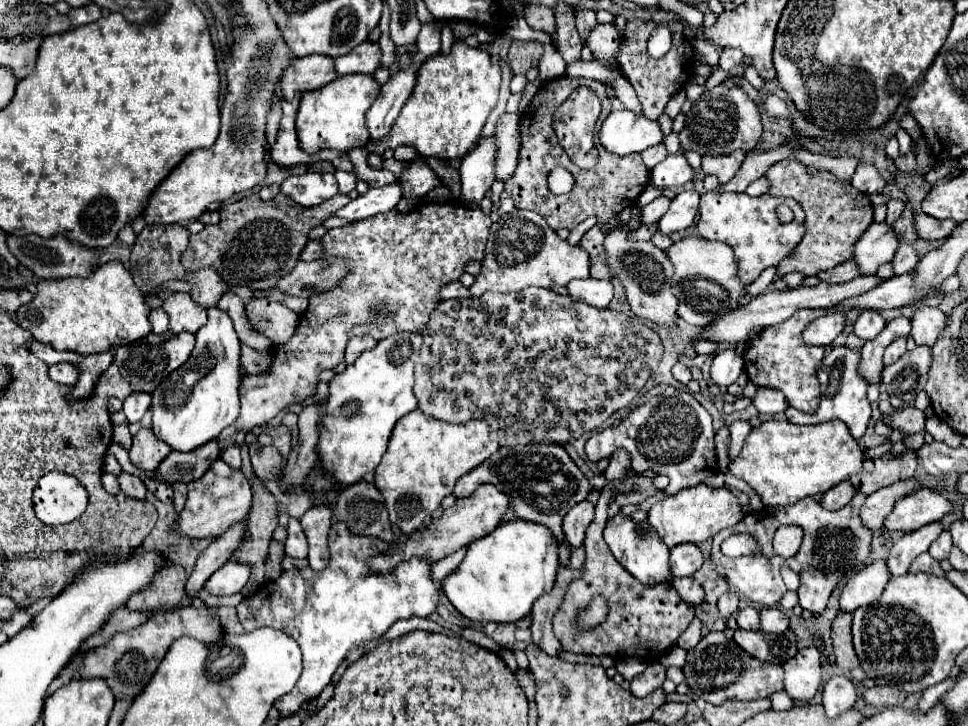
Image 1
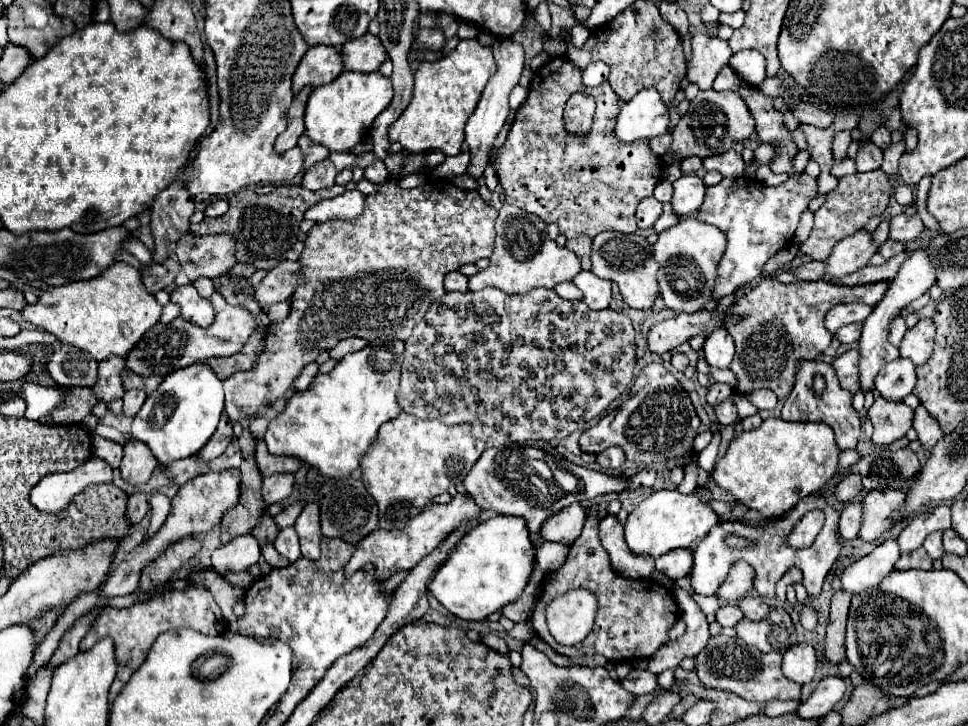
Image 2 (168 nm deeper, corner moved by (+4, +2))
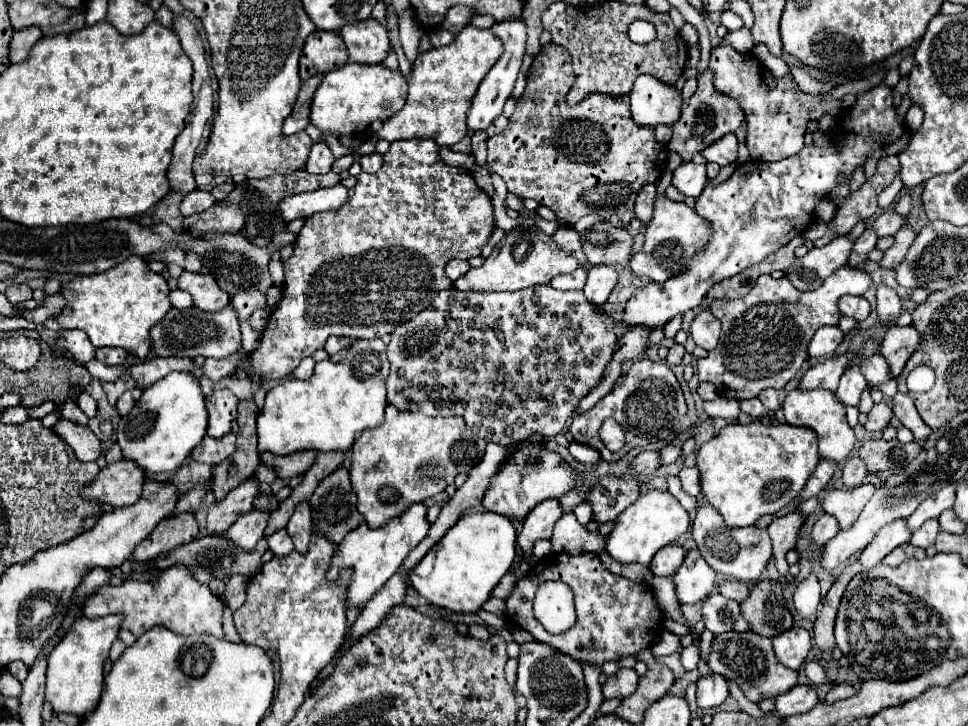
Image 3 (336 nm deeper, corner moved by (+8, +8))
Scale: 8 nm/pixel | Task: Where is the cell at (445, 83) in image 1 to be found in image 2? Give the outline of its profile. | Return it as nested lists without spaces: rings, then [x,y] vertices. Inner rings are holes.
[[[461,40],[449,56],[437,62],[421,62],[415,70],[413,100],[389,128],[389,140],[399,142],[411,154],[441,150],[445,156],[457,156],[465,140],[465,122],[473,114],[479,96],[495,70],[497,64],[491,48],[483,46],[479,40]]]

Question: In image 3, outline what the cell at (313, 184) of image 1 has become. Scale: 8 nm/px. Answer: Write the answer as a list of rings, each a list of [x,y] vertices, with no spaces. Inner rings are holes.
[[[313,144],[309,160],[305,164],[305,170],[309,174],[327,174],[331,170],[333,162],[335,162],[335,158],[327,144]]]

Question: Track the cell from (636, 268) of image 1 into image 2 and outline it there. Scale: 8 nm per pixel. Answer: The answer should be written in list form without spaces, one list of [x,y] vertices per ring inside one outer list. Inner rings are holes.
[[[603,232],[593,238],[593,248],[591,248],[591,272],[599,278],[607,278],[619,284],[623,300],[631,308],[641,308],[647,310],[653,306],[653,300],[659,294],[657,286],[657,262],[653,260],[651,254],[651,244],[639,236],[639,234],[621,234],[621,232]]]

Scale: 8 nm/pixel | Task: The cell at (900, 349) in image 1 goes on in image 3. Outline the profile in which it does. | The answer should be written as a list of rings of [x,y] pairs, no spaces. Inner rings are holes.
[[[887,286],[877,288],[877,316],[883,326],[891,326],[901,314],[901,300],[895,290]]]

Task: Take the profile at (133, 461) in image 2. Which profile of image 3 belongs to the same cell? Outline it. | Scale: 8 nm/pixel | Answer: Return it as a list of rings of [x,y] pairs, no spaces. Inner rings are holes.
[[[123,458],[101,468],[95,482],[91,482],[89,488],[83,488],[81,496],[111,506],[131,506],[141,498],[143,482],[145,472],[139,468],[139,464]]]

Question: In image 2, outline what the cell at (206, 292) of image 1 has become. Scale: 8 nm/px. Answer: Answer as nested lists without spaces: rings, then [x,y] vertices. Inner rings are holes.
[[[187,232],[175,252],[191,282],[199,276],[217,278],[237,262],[235,240],[231,240],[231,236],[191,236],[191,232]]]

